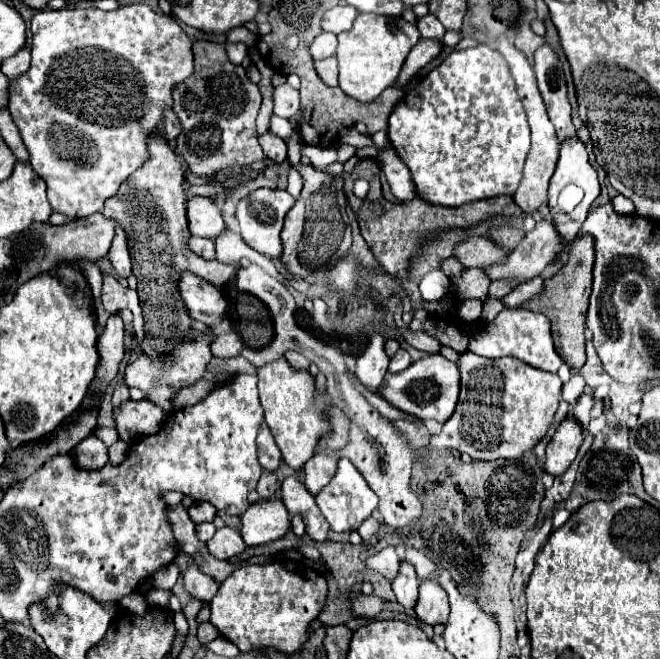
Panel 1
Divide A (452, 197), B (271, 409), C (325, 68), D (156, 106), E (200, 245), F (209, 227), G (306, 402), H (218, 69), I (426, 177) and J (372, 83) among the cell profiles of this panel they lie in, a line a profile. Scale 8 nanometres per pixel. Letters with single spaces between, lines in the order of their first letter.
A I
B G
C
D
E
F
H
J

